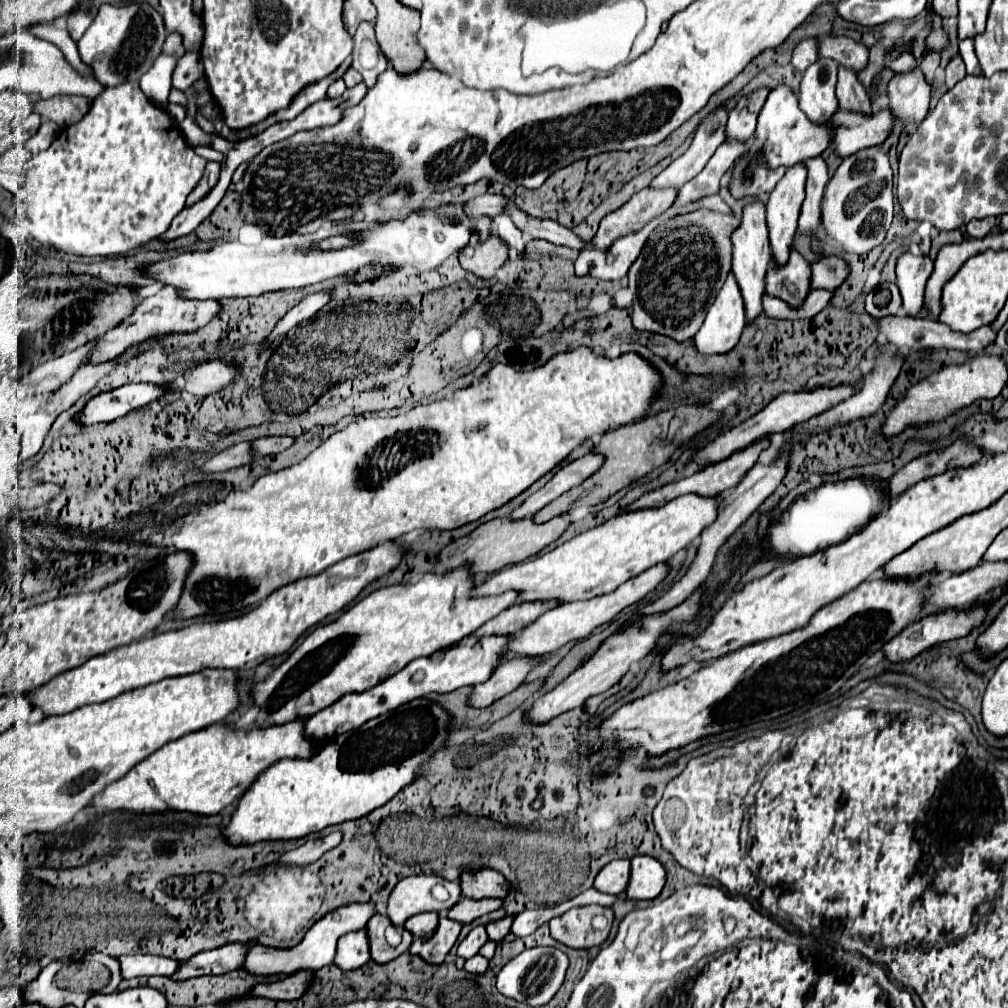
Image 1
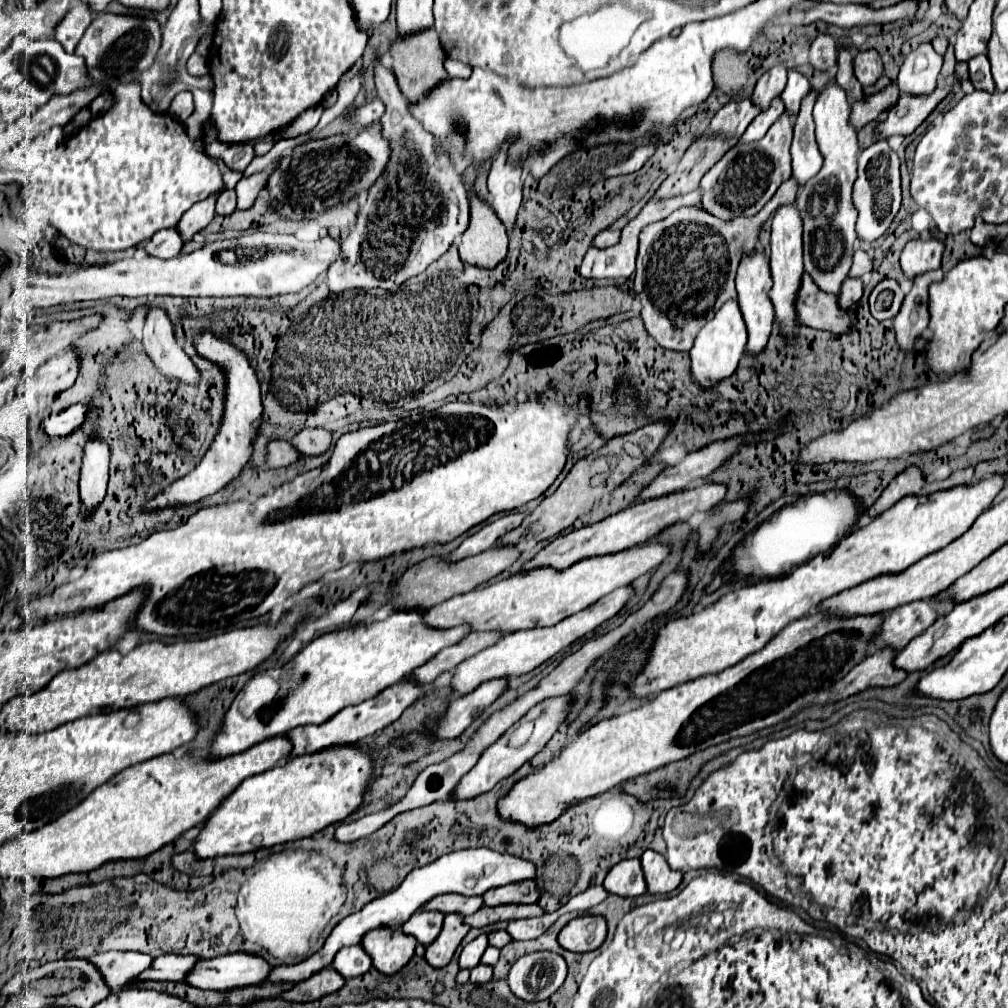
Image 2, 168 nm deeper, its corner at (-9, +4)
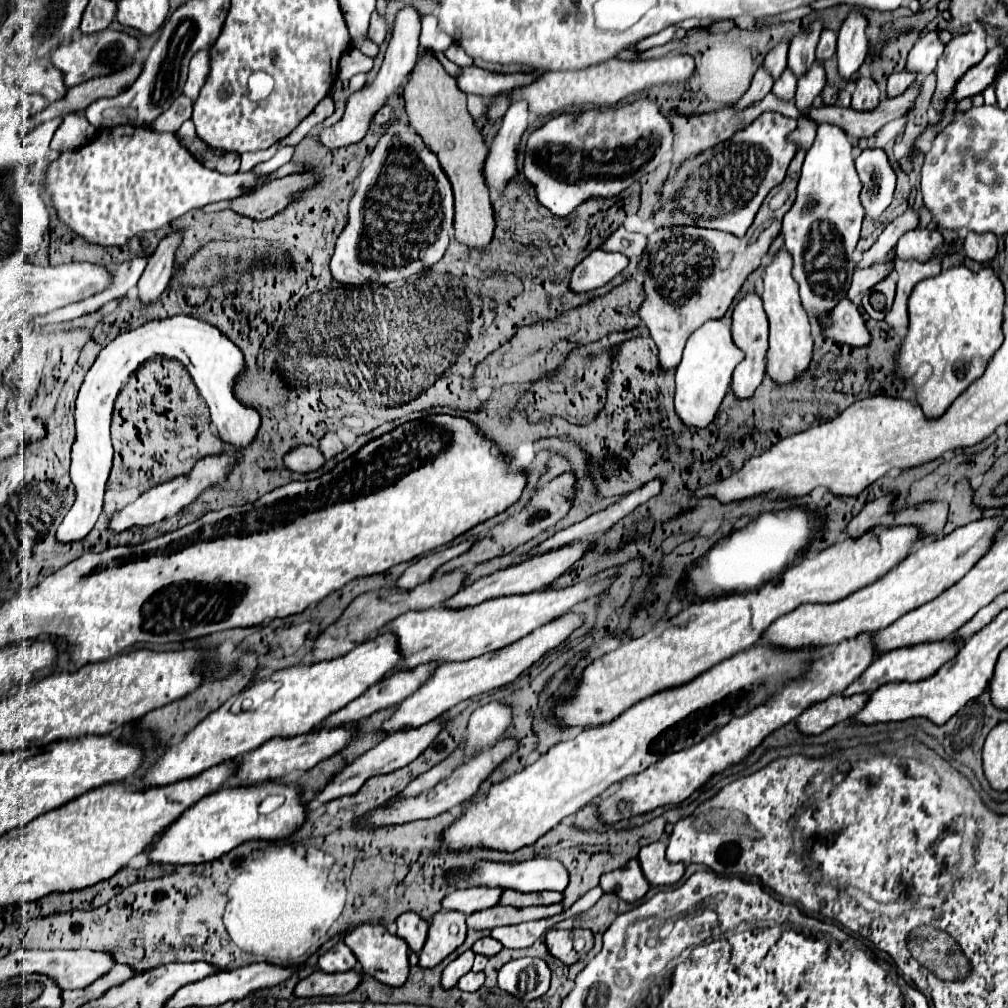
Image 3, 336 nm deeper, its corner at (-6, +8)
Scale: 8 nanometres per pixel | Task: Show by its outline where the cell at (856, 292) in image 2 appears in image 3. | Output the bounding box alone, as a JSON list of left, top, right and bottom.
[847,262,893,300]

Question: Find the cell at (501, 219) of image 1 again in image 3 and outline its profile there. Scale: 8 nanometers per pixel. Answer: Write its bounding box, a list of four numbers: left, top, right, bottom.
[483,102,529,196]

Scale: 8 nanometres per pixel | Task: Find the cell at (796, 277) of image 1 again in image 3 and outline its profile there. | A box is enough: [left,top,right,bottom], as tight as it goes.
[821,298,869,346]

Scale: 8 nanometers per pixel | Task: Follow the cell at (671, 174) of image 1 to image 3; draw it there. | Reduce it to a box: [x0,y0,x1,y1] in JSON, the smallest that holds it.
[733,68,773,112]

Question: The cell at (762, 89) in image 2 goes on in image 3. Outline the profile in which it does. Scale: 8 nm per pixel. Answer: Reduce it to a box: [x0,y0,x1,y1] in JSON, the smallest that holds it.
[763,42,789,80]

